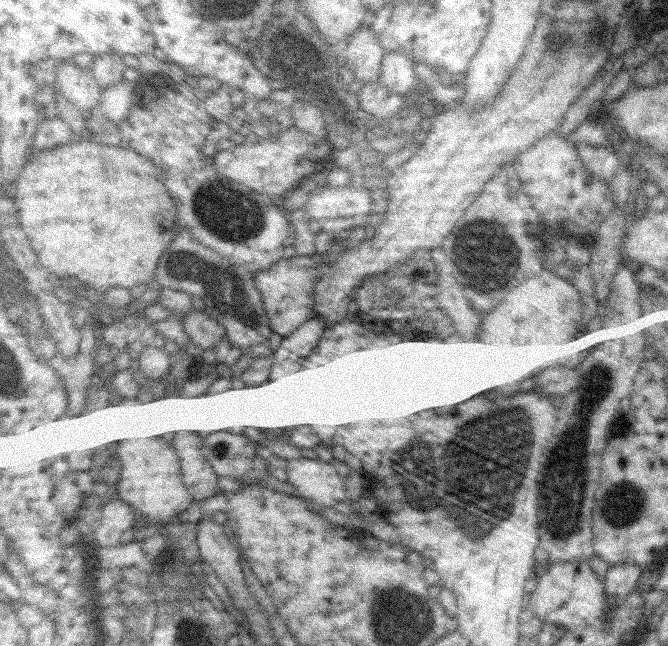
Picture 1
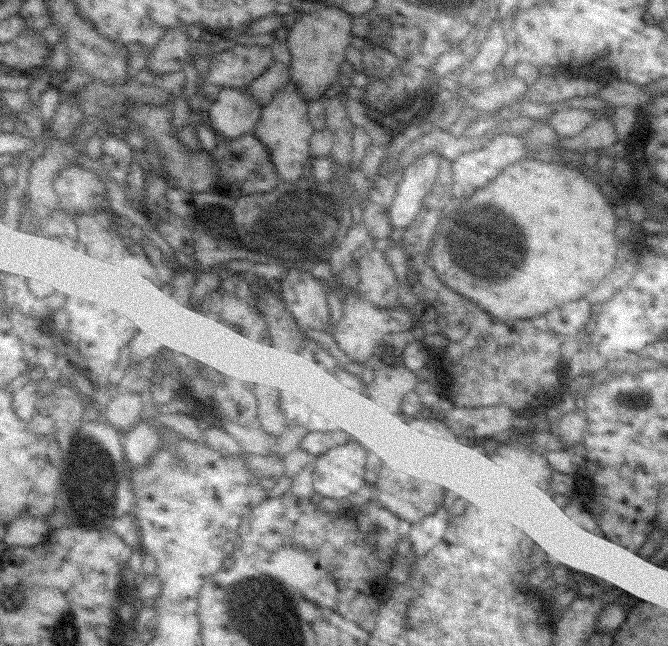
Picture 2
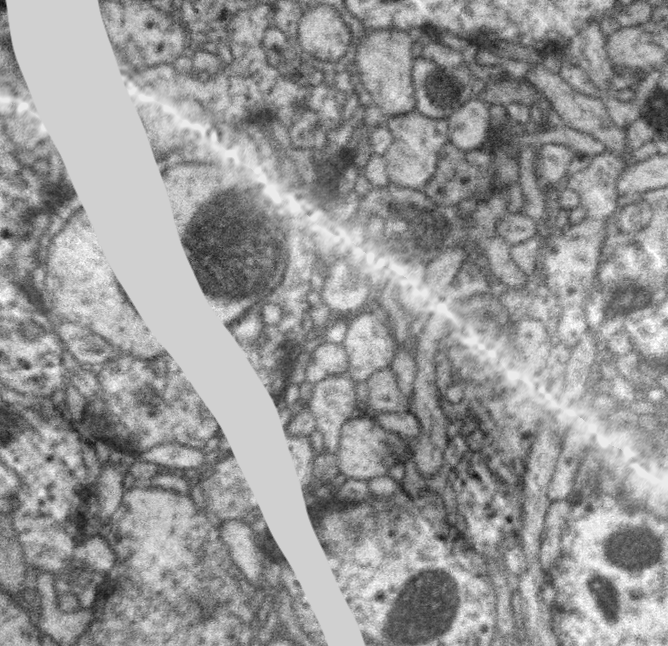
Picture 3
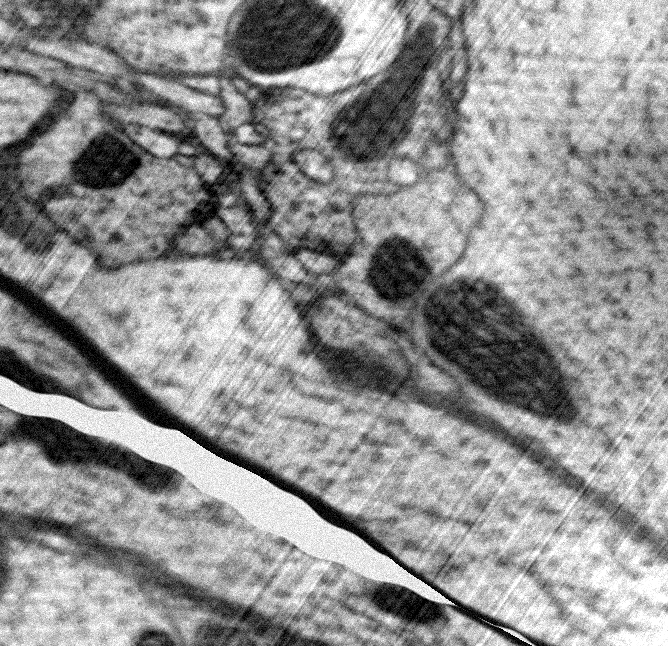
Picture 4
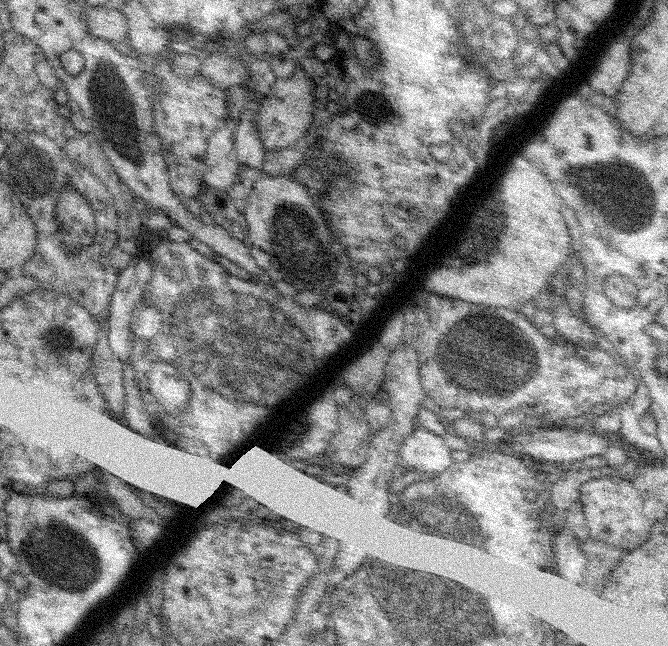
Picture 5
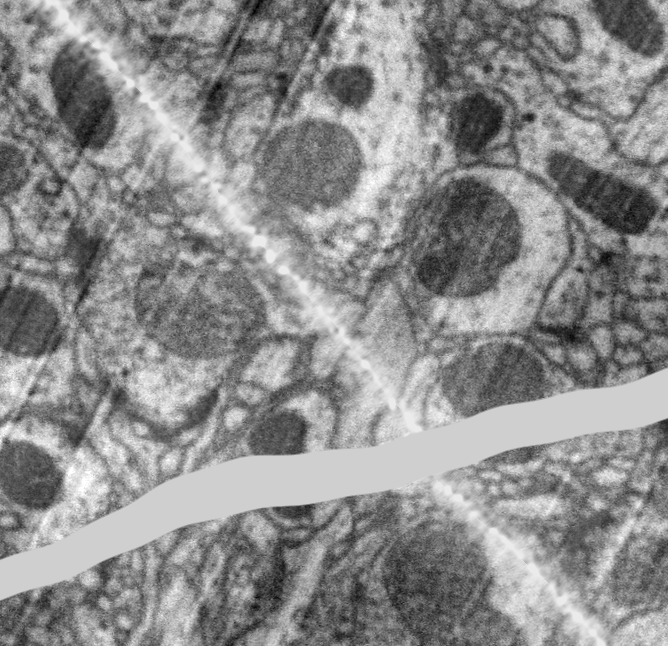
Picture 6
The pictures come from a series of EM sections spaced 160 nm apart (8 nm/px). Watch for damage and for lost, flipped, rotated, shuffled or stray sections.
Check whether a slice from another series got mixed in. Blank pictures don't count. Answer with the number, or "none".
4

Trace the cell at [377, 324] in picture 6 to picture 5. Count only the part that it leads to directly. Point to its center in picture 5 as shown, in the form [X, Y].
[362, 372]

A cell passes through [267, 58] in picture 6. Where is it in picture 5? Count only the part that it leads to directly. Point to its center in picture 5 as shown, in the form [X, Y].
[223, 71]

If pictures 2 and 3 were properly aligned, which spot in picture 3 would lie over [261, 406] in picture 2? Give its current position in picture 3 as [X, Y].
[437, 384]

